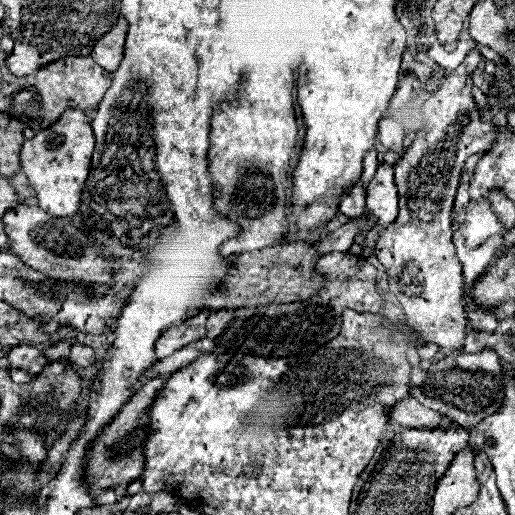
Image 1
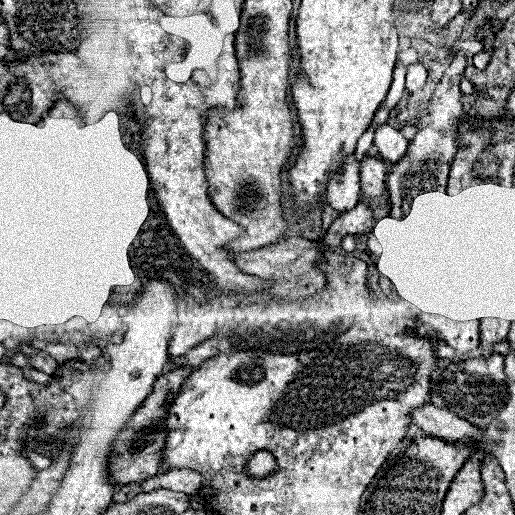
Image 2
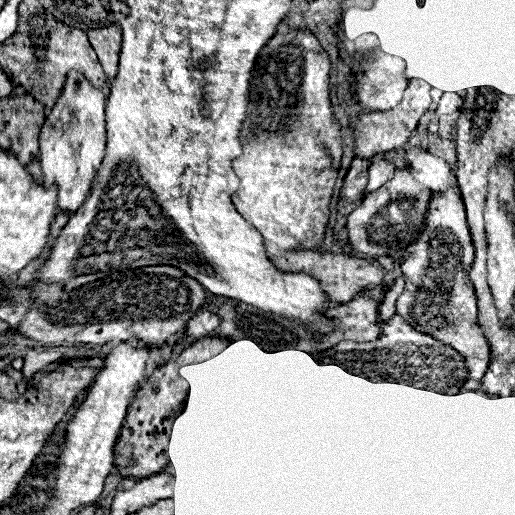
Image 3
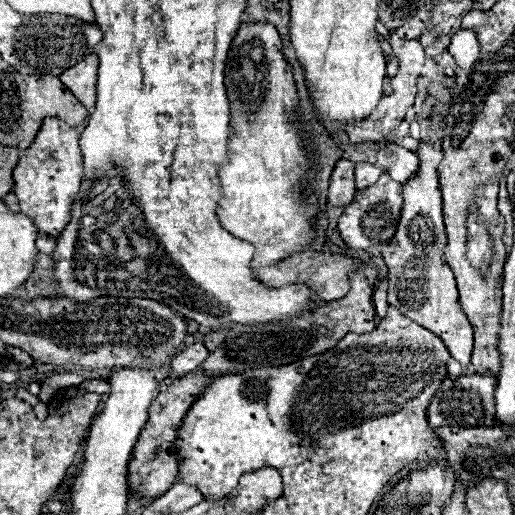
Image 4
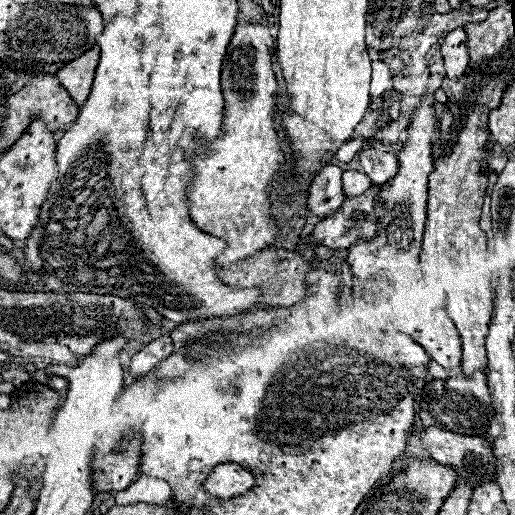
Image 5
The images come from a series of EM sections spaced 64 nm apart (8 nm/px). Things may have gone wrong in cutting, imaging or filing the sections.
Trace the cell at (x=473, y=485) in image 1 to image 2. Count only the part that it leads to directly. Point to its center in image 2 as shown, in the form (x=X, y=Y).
(x=466, y=490)

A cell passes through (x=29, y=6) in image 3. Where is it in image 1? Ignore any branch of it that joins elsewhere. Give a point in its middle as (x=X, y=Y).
(x=76, y=82)

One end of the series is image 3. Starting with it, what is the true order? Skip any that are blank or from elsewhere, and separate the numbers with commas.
3, 4, 5, 2, 1

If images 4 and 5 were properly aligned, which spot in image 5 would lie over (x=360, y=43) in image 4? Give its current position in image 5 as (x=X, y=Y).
(x=345, y=58)

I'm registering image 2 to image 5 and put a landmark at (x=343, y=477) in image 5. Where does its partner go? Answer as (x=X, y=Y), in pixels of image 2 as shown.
(x=358, y=458)

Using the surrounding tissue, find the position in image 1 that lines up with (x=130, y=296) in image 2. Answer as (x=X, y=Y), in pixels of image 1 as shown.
(x=139, y=295)

